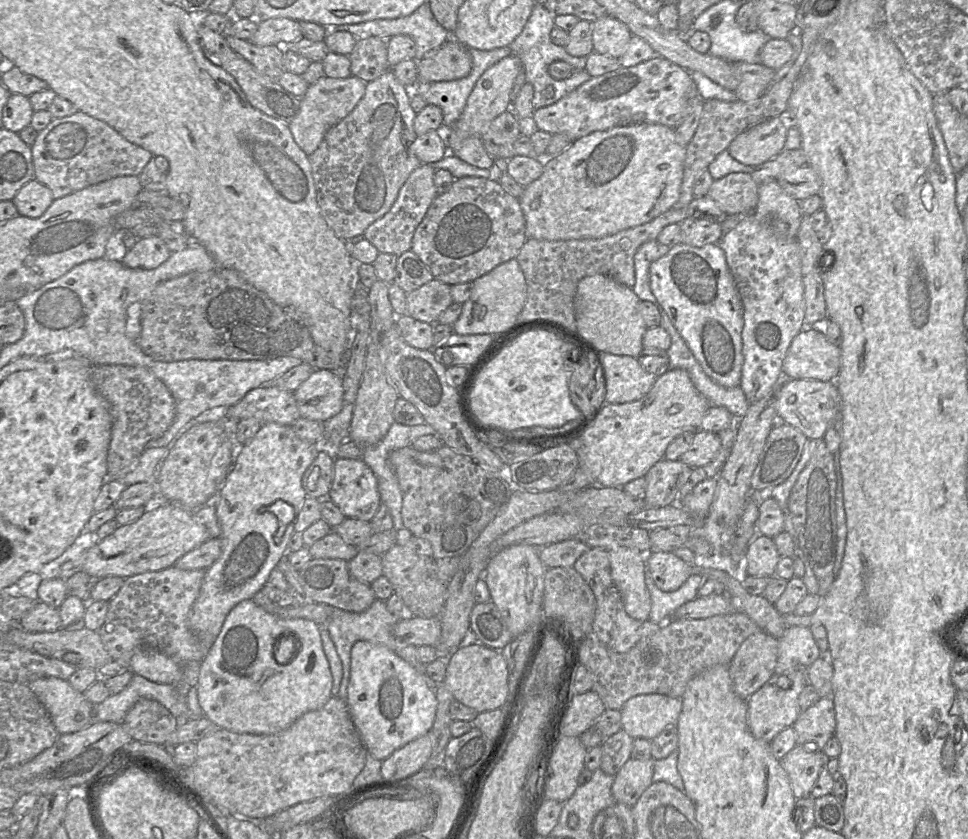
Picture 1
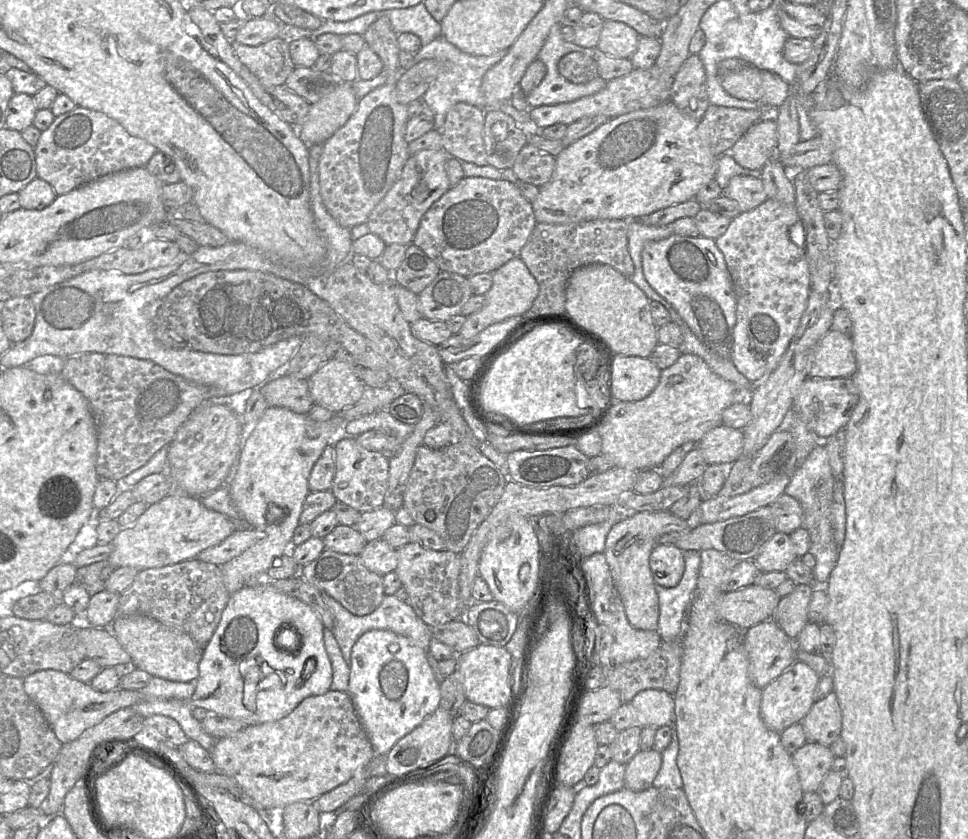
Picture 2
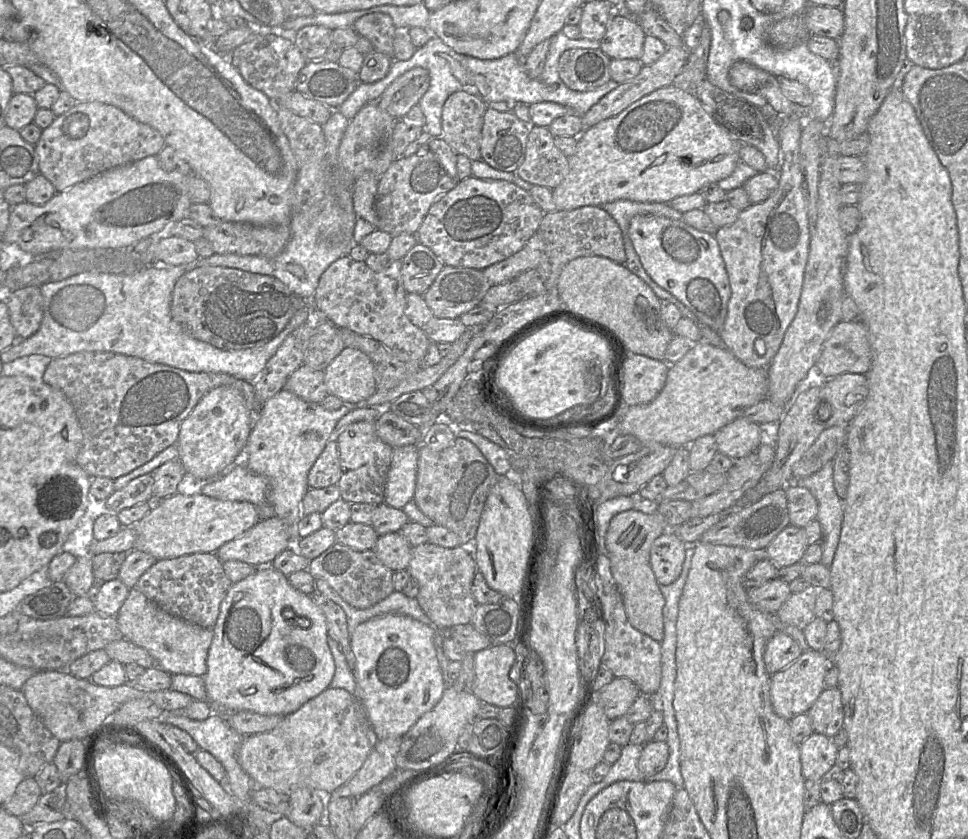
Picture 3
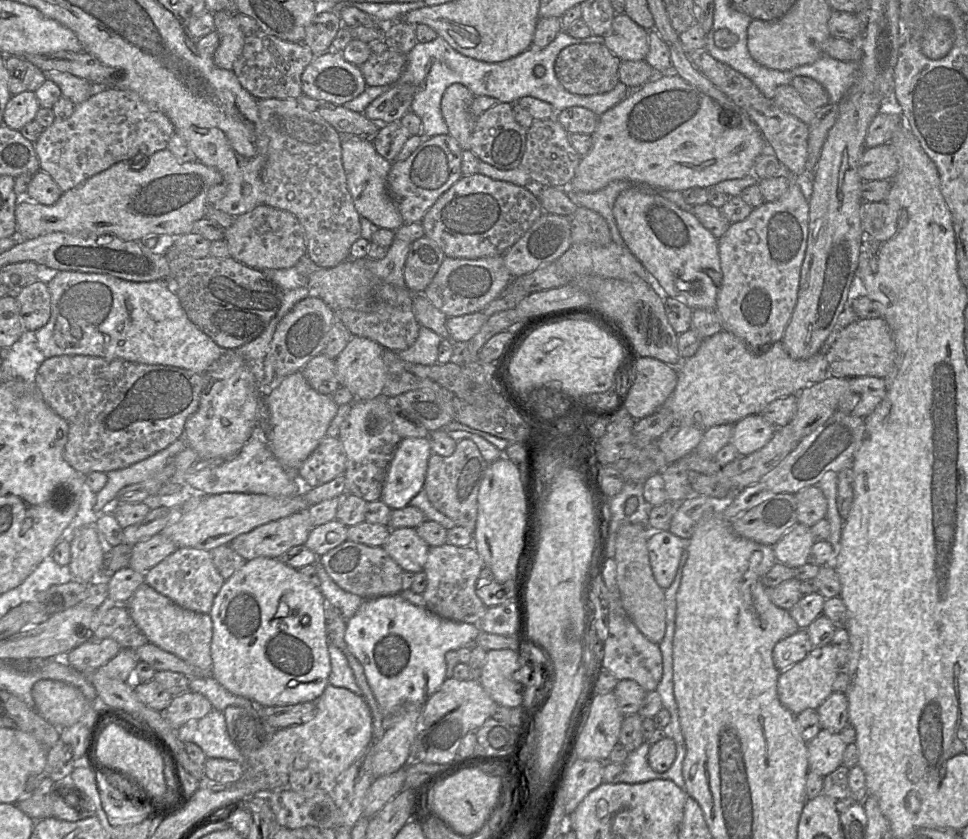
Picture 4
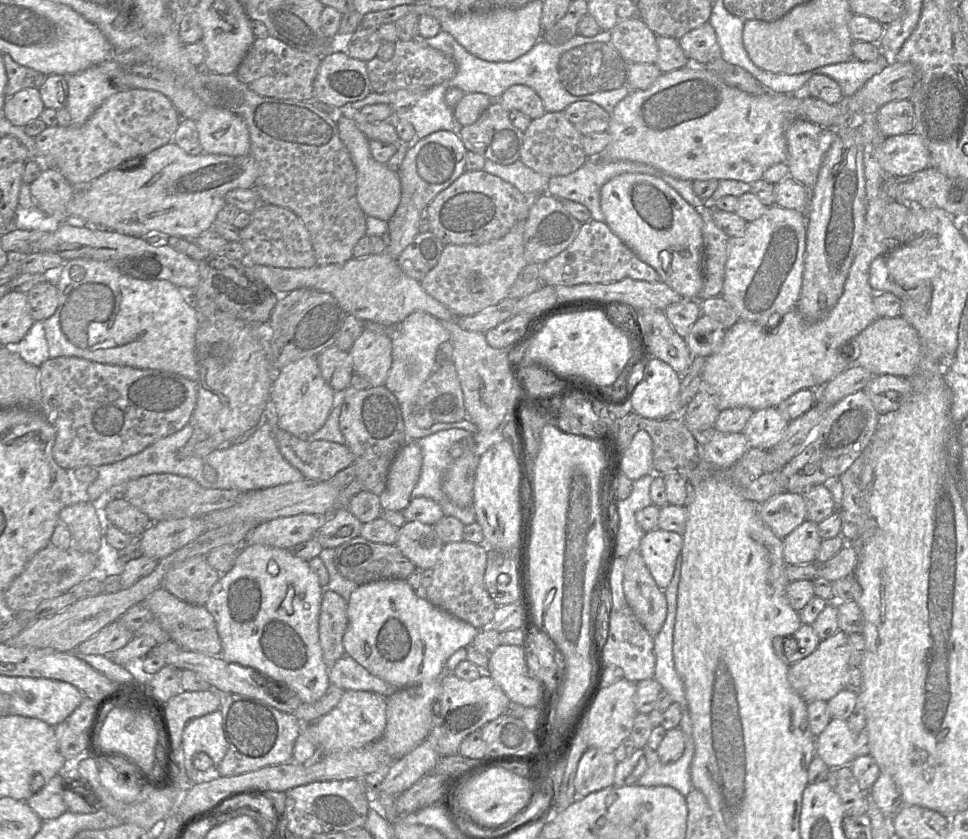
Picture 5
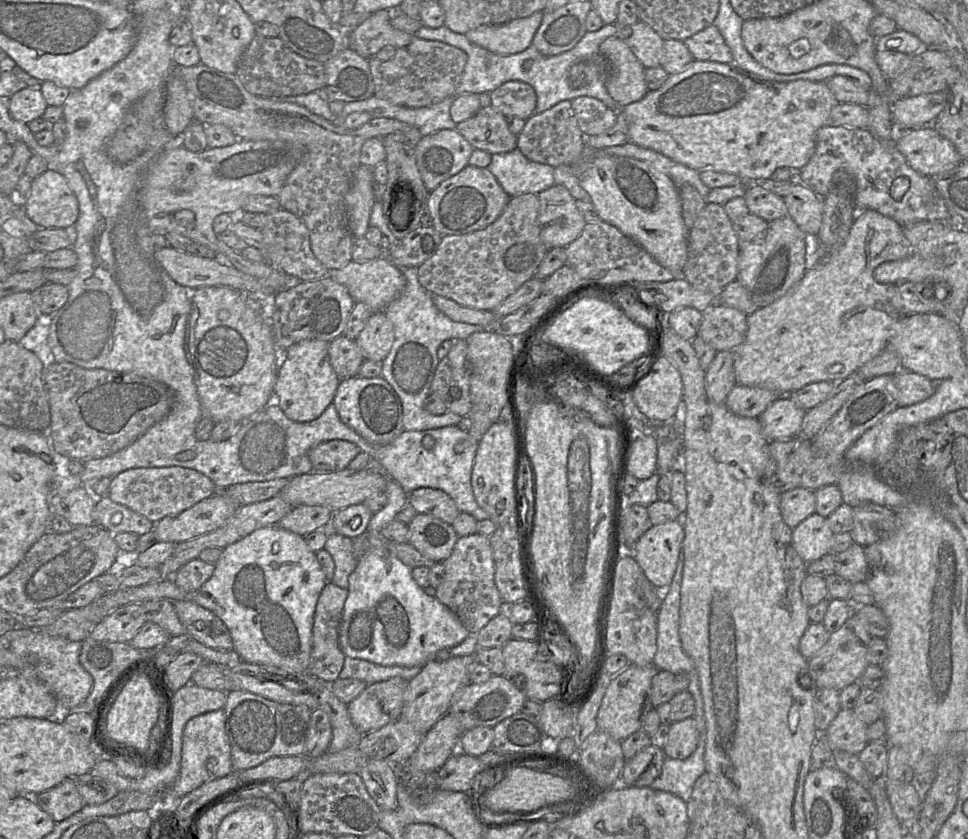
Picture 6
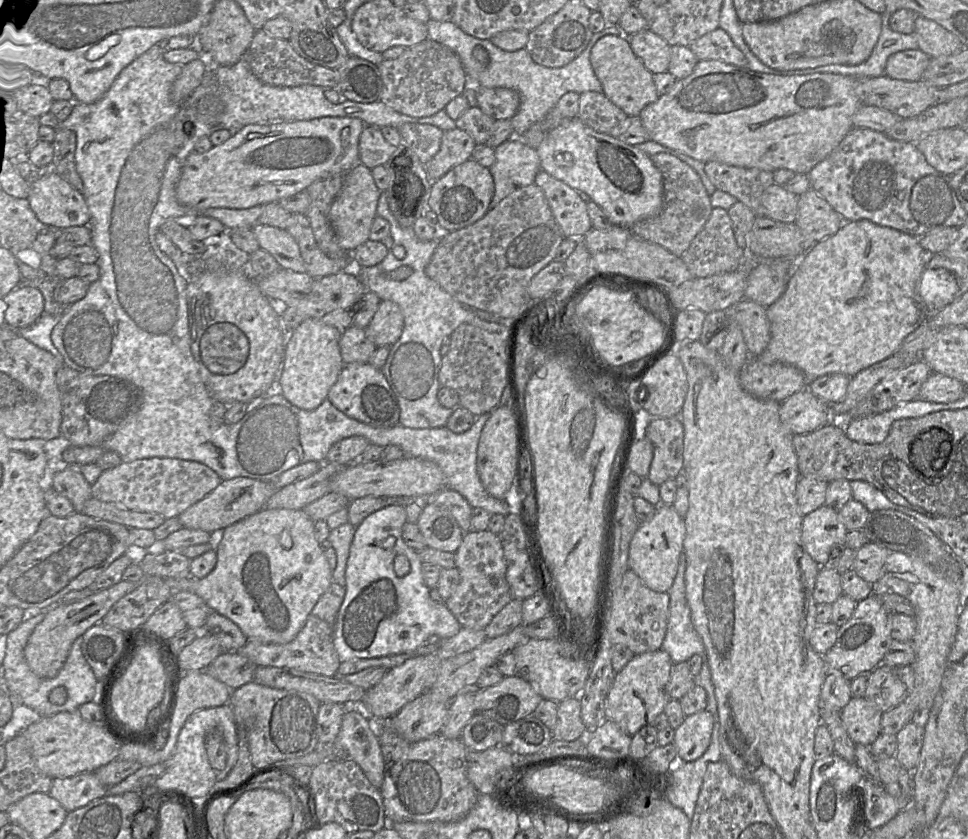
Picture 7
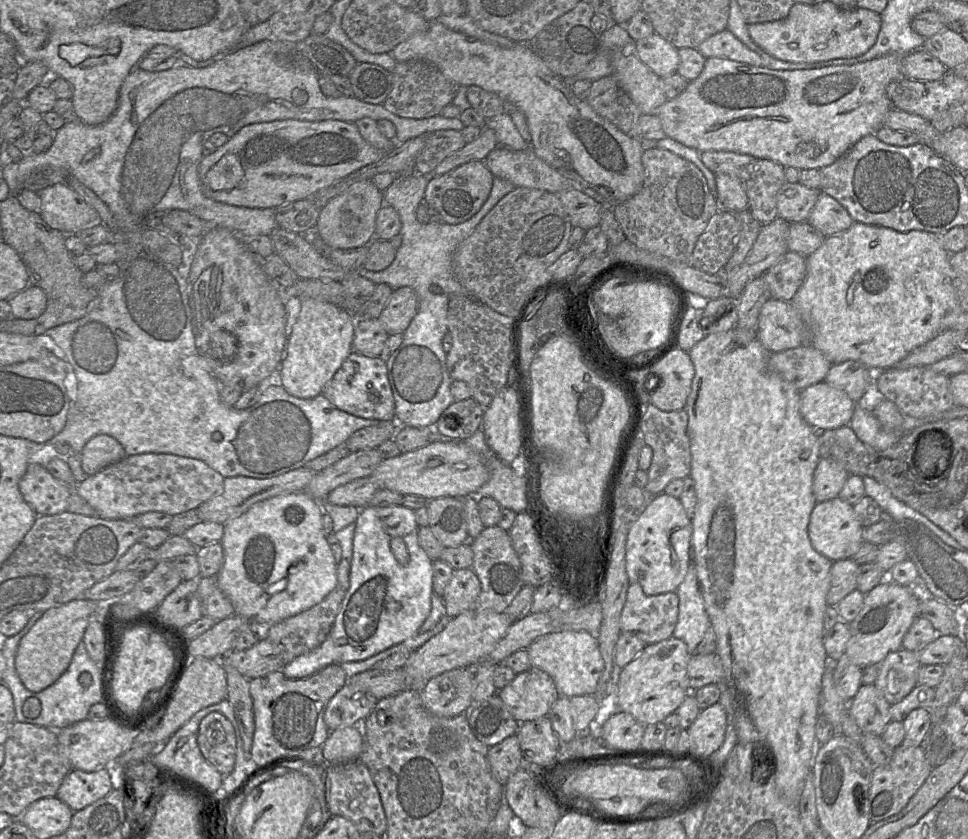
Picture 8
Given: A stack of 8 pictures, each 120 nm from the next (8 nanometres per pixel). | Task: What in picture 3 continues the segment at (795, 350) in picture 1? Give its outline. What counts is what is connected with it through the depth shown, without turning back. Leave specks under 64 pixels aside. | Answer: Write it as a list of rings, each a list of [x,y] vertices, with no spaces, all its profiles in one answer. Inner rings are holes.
[[[840,321],[831,330],[815,364],[825,378],[834,378],[847,373],[866,374],[871,365],[872,351],[867,326],[863,322],[846,321]]]

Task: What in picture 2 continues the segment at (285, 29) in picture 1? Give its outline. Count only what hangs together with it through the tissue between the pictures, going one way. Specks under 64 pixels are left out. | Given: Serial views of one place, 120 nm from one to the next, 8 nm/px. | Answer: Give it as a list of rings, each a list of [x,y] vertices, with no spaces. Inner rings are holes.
[[[255,17],[247,20],[235,36],[235,41],[244,45],[257,46],[280,35],[281,24],[272,17]]]

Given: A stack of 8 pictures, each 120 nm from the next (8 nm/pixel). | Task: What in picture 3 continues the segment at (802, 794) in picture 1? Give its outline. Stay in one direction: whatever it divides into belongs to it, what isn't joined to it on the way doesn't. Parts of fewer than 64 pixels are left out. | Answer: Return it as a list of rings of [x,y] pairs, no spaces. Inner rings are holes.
[[[813,732],[800,745],[802,774],[805,780],[820,781],[835,765],[839,748],[833,739]]]

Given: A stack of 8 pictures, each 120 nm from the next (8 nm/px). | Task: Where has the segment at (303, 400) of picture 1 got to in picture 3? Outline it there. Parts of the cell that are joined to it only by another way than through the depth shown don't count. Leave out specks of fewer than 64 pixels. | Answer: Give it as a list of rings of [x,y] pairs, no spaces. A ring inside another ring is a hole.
[[[345,347],[324,369],[324,383],[328,395],[334,395],[344,403],[365,401],[376,392],[374,365],[362,351]]]

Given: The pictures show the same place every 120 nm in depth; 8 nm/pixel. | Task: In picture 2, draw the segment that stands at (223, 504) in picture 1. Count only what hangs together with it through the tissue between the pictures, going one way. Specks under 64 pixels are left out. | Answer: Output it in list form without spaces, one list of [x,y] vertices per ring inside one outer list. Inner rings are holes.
[[[396,381],[379,388],[366,387],[362,397],[354,405],[334,413],[326,421],[314,421],[308,414],[296,413],[283,407],[270,406],[254,425],[248,427],[247,433],[245,431],[240,456],[238,455],[235,458],[231,466],[231,478],[228,480],[227,486],[232,501],[243,518],[251,527],[263,532],[264,537],[221,566],[223,581],[230,594],[241,589],[250,576],[265,574],[274,558],[281,556],[291,548],[292,536],[299,525],[299,517],[303,509],[304,500],[310,492],[308,488],[310,472],[327,445],[328,438],[342,424],[379,410],[387,409],[394,400],[404,393],[409,392],[405,392]]]

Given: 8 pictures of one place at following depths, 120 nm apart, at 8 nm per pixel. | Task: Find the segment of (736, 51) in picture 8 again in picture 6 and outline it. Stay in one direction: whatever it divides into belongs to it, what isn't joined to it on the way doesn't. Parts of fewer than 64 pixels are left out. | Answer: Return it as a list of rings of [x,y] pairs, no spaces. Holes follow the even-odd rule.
[[[714,25],[692,35],[683,42],[695,60],[713,61],[722,64],[733,63],[731,50]]]

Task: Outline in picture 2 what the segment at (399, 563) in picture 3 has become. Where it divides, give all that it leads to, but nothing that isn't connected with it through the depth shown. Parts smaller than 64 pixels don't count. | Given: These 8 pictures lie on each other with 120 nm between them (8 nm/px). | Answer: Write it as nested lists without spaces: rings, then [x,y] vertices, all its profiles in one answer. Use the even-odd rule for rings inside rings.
[[[382,538],[368,542],[359,557],[368,570],[379,575],[395,571],[398,565],[397,549]]]

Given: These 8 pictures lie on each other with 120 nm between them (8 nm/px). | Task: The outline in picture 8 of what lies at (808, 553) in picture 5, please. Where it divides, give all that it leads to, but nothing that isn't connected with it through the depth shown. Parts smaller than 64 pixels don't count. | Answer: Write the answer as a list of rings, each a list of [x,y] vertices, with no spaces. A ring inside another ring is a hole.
[[[839,497],[818,502],[811,512],[808,535],[813,548],[831,561],[851,558],[861,547],[863,540],[861,525],[852,505]]]

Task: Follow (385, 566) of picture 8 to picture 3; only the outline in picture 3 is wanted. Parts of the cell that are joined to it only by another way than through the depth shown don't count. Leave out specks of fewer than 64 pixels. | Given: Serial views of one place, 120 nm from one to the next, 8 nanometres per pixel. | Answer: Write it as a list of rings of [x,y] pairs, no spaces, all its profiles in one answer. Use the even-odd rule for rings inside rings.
[[[419,445],[393,448],[384,490],[384,503],[402,509],[413,500],[418,463]],[[385,614],[359,624],[350,636],[355,656],[355,694],[362,704],[378,740],[403,737],[426,712],[440,701],[446,681],[440,670],[435,650],[435,628],[409,616]]]

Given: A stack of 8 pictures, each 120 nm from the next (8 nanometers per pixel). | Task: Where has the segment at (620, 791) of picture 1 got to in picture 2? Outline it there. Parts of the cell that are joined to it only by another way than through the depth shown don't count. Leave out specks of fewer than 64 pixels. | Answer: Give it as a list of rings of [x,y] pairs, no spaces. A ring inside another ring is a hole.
[[[655,749],[639,750],[626,764],[624,788],[643,791],[653,786],[662,764],[662,754]]]

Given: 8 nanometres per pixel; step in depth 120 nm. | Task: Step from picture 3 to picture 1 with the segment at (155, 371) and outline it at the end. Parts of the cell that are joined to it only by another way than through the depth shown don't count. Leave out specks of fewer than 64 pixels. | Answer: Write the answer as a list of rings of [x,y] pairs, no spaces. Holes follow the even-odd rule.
[[[122,364],[91,366],[91,381],[109,403],[112,416],[107,474],[114,480],[132,471],[149,441],[161,437],[173,422],[176,403],[167,386],[148,368]]]

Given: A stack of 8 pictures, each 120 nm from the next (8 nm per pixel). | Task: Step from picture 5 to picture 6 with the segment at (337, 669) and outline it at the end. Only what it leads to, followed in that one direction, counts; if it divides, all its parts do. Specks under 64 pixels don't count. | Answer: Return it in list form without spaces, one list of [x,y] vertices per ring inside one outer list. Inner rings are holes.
[[[345,656],[340,679],[353,678],[371,685],[392,678],[410,681],[422,670],[423,666],[382,666],[367,660]]]

